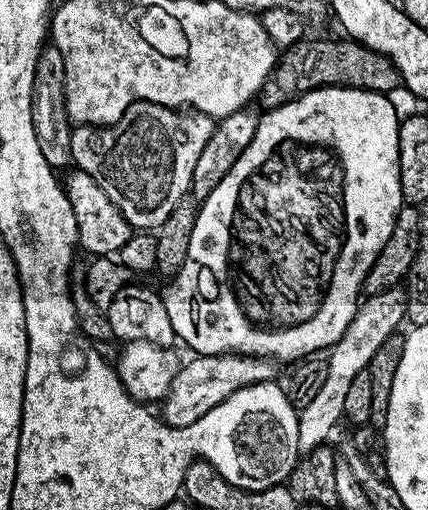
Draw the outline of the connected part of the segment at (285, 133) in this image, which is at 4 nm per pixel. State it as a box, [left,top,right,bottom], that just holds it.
[160,88,403,362]

